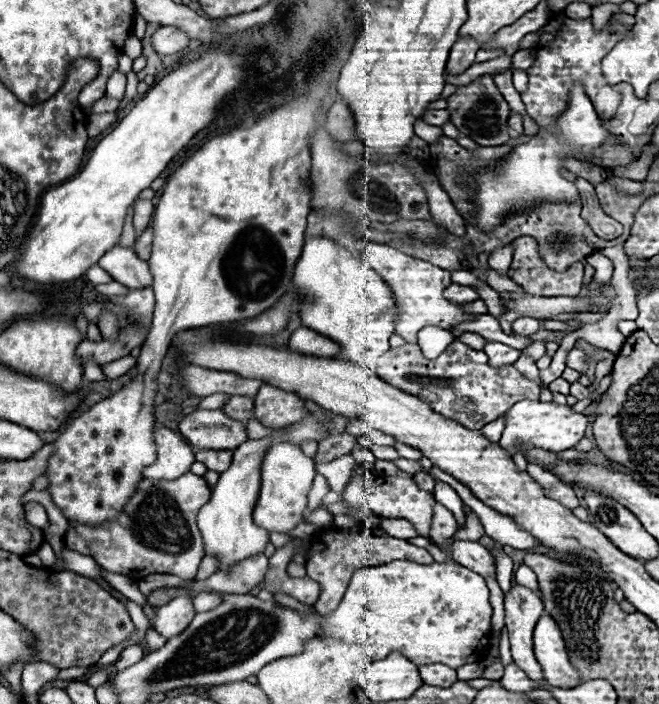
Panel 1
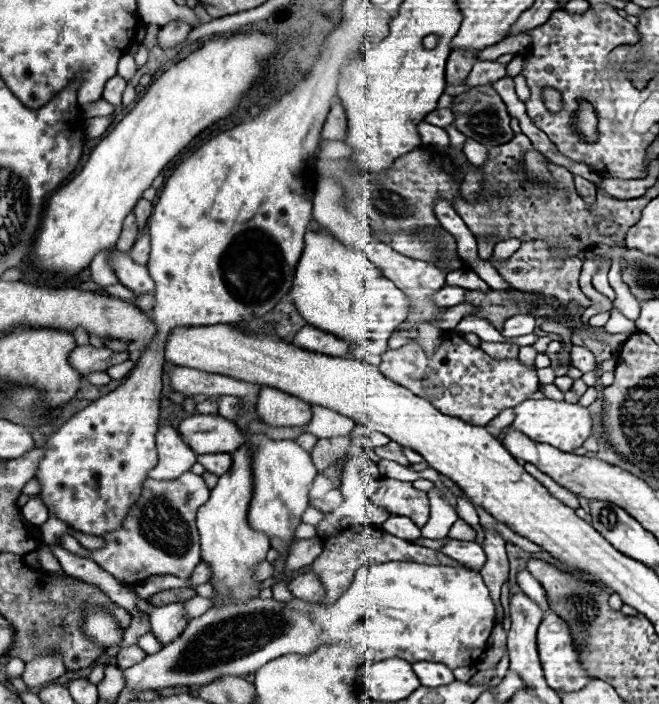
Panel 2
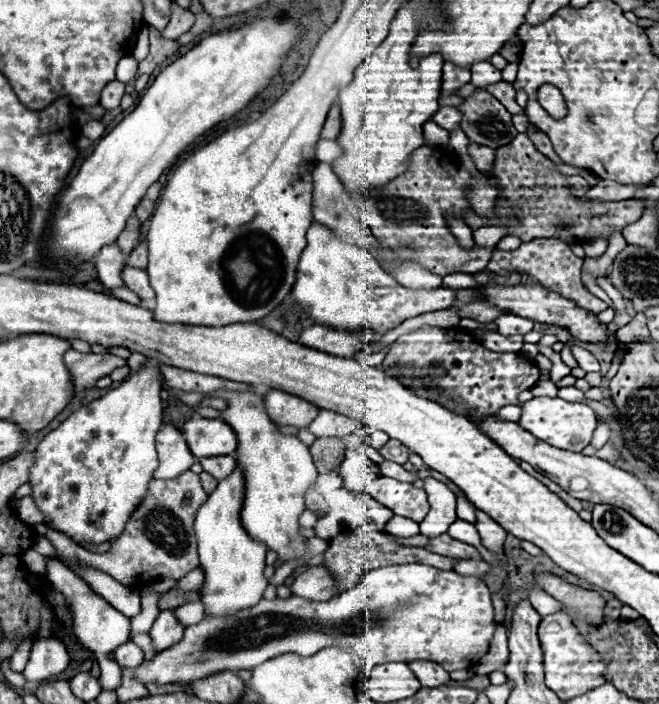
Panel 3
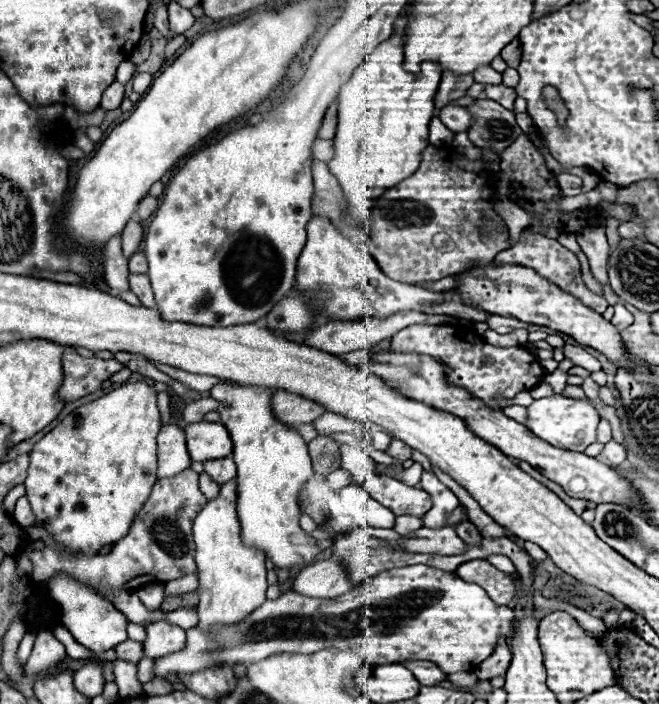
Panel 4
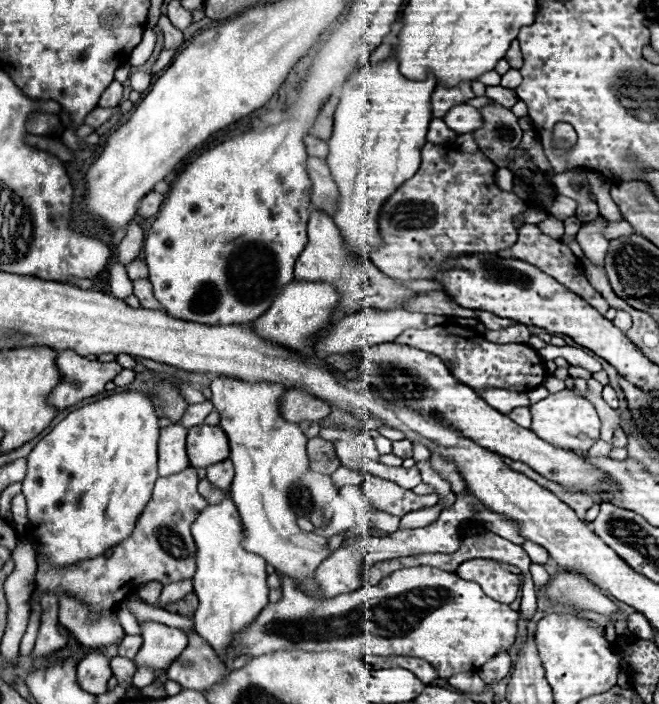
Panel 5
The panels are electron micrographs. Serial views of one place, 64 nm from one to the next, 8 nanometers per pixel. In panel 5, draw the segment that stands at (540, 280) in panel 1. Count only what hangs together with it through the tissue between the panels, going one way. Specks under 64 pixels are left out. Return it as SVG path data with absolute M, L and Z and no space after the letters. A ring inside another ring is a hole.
M524 224L524 226L518 230L518 242L516 242L512 248L500 250L498 256L502 256L502 258L526 260L528 264L544 270L544 274L552 276L554 280L558 280L560 284L564 284L568 290L572 290L574 294L578 294L580 298L584 298L584 300L586 300L592 308L596 308L600 314L606 314L608 308L610 308L610 306L606 304L606 300L604 300L604 298L590 286L590 282L586 280L584 270L582 270L582 264L580 264L580 260L572 254L572 250L570 250L566 244L562 244L560 240L554 240L554 238L542 234L540 228L534 226L534 224Z

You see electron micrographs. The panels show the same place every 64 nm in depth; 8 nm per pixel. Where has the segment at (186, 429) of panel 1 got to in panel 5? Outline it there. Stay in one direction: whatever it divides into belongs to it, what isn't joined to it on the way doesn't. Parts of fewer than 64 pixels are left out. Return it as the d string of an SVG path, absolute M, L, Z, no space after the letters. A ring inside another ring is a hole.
M192 426L188 430L188 460L192 468L206 468L224 462L230 456L230 446L220 426Z

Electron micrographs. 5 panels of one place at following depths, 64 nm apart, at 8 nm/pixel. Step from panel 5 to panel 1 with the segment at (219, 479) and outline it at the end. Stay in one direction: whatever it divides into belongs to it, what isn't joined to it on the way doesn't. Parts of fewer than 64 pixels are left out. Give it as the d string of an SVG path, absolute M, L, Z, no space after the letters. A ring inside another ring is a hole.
M198 450L196 460L202 462L208 470L224 472L224 470L228 470L228 466L232 462L232 452L230 450Z

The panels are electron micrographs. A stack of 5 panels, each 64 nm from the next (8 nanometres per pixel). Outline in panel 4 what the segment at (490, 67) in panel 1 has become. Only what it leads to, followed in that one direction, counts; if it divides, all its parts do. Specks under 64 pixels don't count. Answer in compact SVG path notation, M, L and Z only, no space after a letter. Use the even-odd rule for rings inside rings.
M482 66L482 68L478 68L474 72L474 80L480 82L480 84L500 84L502 82L502 74L496 72L490 66Z

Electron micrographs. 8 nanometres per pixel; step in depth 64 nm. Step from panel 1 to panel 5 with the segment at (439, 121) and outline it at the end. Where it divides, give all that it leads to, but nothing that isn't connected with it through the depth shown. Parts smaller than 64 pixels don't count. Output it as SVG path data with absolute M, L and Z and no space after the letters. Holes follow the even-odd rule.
M468 104L454 106L454 108L444 116L444 122L446 122L452 130L456 130L458 134L468 134L468 132L478 130L480 126L484 126L484 120L480 118L478 108L468 106Z

